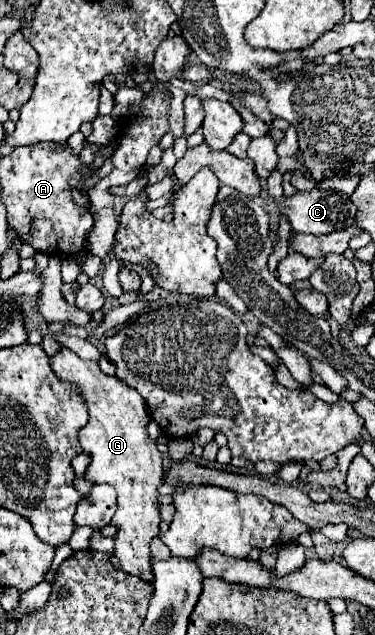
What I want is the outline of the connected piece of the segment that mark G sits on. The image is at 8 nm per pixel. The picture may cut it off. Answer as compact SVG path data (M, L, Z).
M62 348L62 352L52 356L50 360L60 380L74 382L88 402L90 420L80 430L80 446L82 450L90 452L90 466L84 478L92 484L110 484L116 490L118 506L112 524L118 528L118 534L114 538L114 554L118 556L124 572L152 584L152 562L148 544L160 534L158 486L164 484L164 470L156 442L150 440L146 434L150 416L144 398L134 388L128 388L122 380L106 376L96 362L82 360L68 348Z

